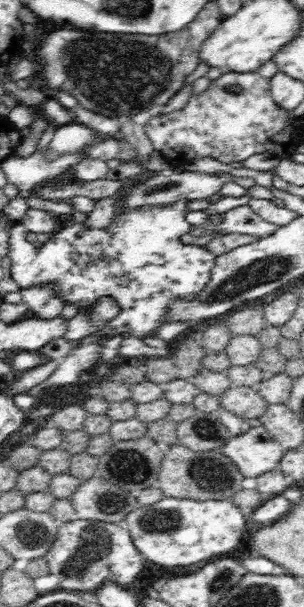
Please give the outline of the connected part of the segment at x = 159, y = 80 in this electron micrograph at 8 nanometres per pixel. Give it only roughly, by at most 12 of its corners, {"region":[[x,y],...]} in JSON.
{"region":[[217,26],[48,30],[51,88],[102,116],[163,108]]}

